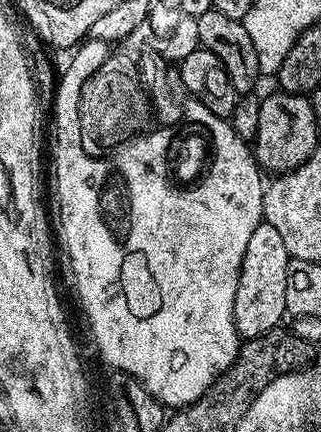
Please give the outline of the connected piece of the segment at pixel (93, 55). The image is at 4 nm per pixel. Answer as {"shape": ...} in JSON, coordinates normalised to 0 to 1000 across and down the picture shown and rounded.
{"shape":[[[271,90],[240,104],[227,113],[231,132],[221,134],[206,169],[196,176],[190,171],[178,188],[174,220],[162,231],[162,278],[181,285],[181,310],[168,326],[181,338],[187,519],[193,539],[206,544],[212,620],[231,627],[224,657],[231,667],[243,664],[243,694],[268,720],[268,741],[280,748],[283,773],[293,775],[290,803],[299,815],[355,856],[421,870],[520,947],[564,949],[592,935],[607,935],[729,845],[729,833],[741,824],[748,780],[729,752],[735,662],[754,632],[754,609],[773,579],[773,558],[785,551],[785,532],[798,532],[798,523],[822,516],[819,400],[791,366],[782,336],[729,308],[729,294],[717,289],[713,275],[660,264],[660,255],[648,255],[648,245],[636,245],[623,234],[589,241],[592,259],[579,259],[579,278],[567,278],[561,292],[545,292],[530,315],[467,315],[467,324],[405,333],[393,352],[343,361],[343,370],[280,370],[280,361],[255,361],[255,352],[243,352],[243,315],[231,315],[231,259],[218,259],[218,250],[231,250],[231,222],[243,222],[243,194],[255,194],[255,185],[268,185],[268,176],[293,167],[293,148],[305,148],[321,125],[336,125],[343,118],[349,118],[346,104],[327,93]]]}

